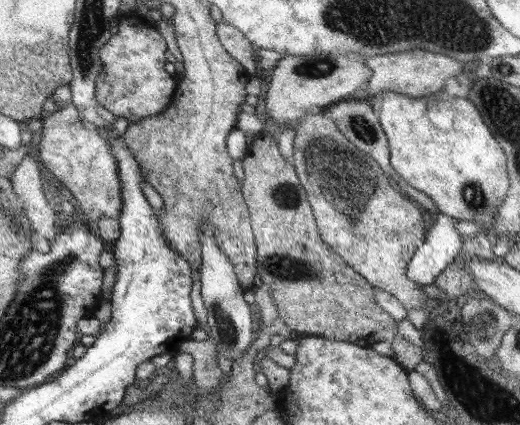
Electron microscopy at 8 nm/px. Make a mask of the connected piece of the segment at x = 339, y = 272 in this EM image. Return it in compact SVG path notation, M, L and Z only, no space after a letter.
M262 132L254 136L254 141L250 143L250 147L246 150L244 158L242 158L243 177L241 178L239 189L244 192L244 202L247 202L248 213L251 214L252 232L255 232L255 259L256 259L256 276L260 280L260 285L264 285L270 293L272 300L277 308L277 317L282 320L284 326L288 326L290 330L295 331L301 336L312 335L317 337L326 337L326 340L336 340L336 342L349 342L350 344L359 345L361 348L371 347L377 342L387 342L391 344L391 349L394 351L393 359L398 364L403 365L408 372L414 370L414 367L421 361L421 350L412 346L410 341L404 340L405 338L397 331L397 322L388 315L385 311L374 303L372 286L367 283L367 280L360 276L355 269L348 265L346 261L338 255L338 253L331 250L331 248L324 244L322 237L319 235L319 228L315 225L315 218L313 217L312 210L306 201L306 194L304 189L300 186L299 180L296 178L294 165L291 165L286 160L282 153L279 152L278 142L276 138Z

